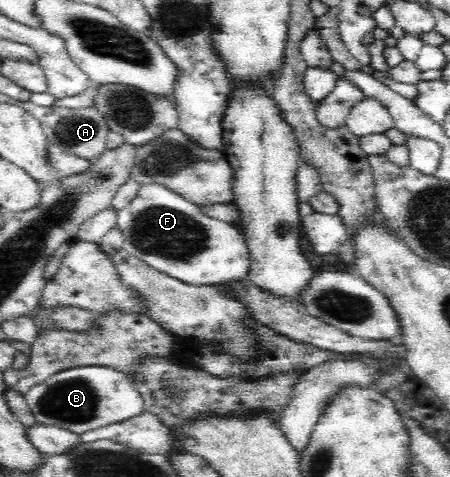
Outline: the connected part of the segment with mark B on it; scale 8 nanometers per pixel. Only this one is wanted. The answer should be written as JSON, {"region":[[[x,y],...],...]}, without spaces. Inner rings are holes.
{"region":[[[77,366],[35,383],[22,395],[40,424],[85,434],[123,422],[143,411],[143,399],[127,374],[108,366]]]}

